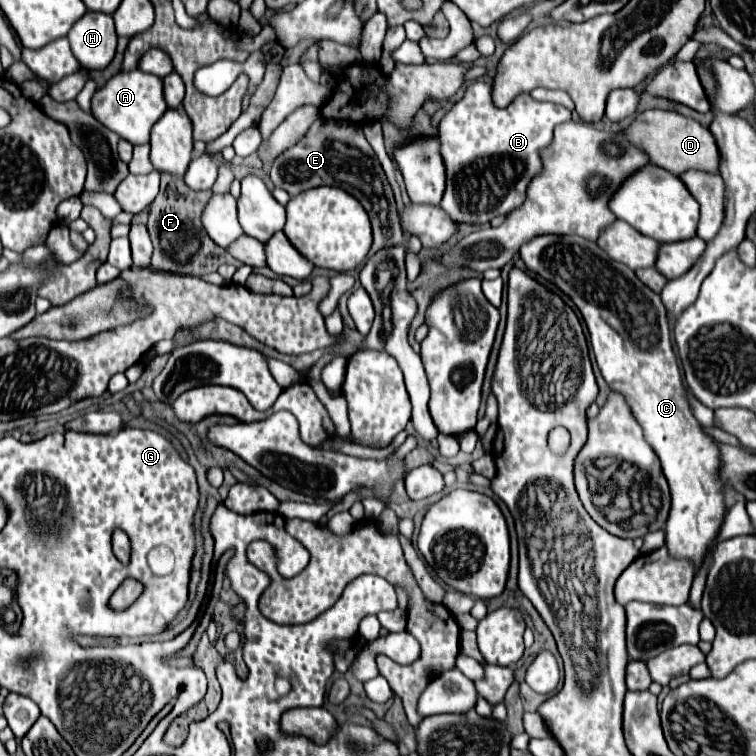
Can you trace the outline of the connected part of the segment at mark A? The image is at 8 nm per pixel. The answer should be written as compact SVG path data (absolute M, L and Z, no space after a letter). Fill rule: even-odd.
M140 69L114 75L102 89L96 91L92 99L92 115L132 145L150 143L150 129L166 113L166 109L168 105L164 101L162 79L156 75L148 75Z

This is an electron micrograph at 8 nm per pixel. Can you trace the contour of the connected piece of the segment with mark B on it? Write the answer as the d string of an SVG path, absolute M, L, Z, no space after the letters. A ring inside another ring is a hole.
M478 79L468 85L464 97L442 117L438 125L438 137L442 141L442 157L446 163L446 193L440 207L452 217L454 223L488 223L498 215L508 215L526 201L526 189L530 181L542 173L540 151L552 143L556 125L572 119L572 113L556 103L540 103L530 95L520 95L508 107L500 109L492 103L492 85Z

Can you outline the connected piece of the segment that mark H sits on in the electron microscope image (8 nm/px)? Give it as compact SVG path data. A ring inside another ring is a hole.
M88 11L68 33L74 57L88 71L104 69L116 53L116 29L112 15Z

